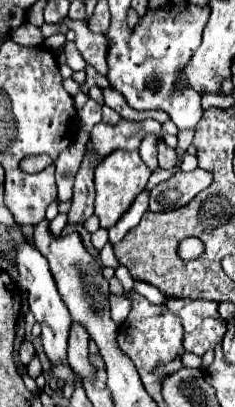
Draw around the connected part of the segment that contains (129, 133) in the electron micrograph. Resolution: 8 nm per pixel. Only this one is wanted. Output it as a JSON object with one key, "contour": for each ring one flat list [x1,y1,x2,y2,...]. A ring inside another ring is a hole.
{"contour":[[120,119,116,125,98,123,90,133,90,147,98,157,96,163,100,163,106,155,110,155,116,149,138,149,140,141,148,133,160,133,160,131,162,125,154,119,146,119,140,123]]}

